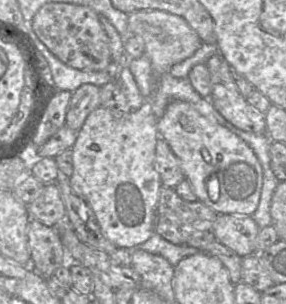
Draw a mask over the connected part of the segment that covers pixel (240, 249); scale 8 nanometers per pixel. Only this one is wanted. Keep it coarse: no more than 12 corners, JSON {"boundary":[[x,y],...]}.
{"boundary":[[219,214],[215,240],[241,258],[256,253],[251,216]]}

